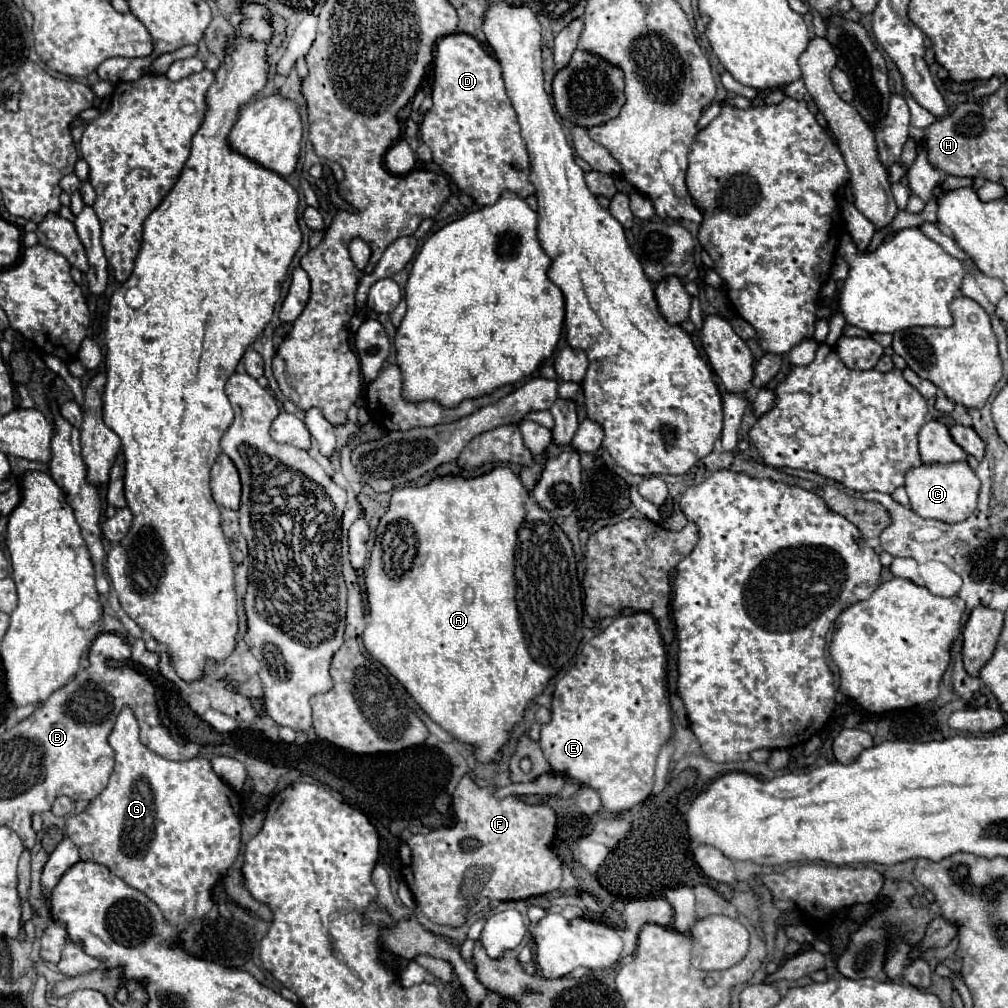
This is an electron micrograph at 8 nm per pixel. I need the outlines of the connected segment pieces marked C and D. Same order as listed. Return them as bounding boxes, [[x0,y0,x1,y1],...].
[[904,462,980,524],[420,34,534,206]]

